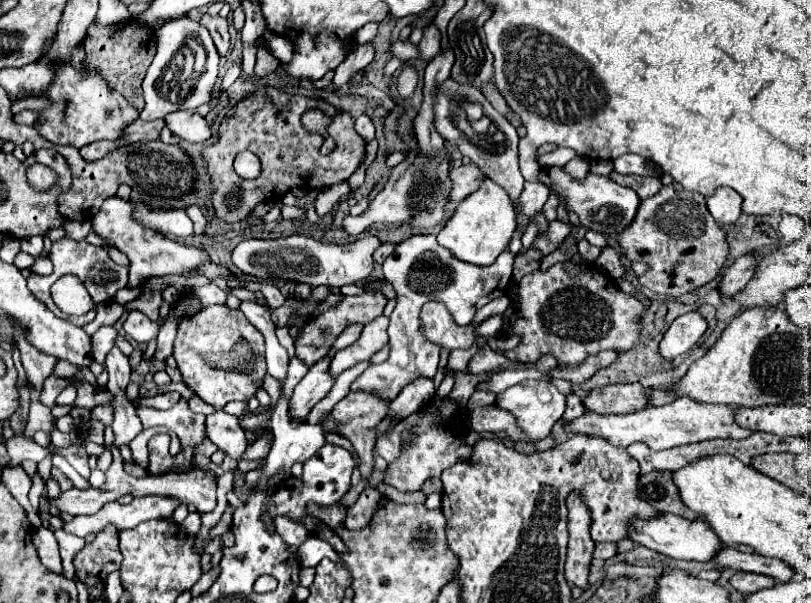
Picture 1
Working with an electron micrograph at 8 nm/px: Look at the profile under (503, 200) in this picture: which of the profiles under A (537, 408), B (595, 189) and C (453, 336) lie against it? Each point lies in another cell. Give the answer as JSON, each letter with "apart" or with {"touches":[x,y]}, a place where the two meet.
{"A":"apart","B":"apart","C":"apart"}

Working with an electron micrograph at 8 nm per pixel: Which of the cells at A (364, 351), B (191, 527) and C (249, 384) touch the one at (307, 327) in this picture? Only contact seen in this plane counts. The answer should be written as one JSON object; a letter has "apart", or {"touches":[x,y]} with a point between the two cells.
{"A":{"touches":[373,319]},"B":"apart","C":"apart"}

